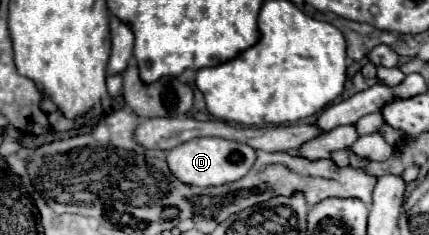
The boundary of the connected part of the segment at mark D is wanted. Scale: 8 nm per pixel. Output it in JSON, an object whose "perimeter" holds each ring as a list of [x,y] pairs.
{"perimeter":[[[212,136],[212,138],[196,138],[172,148],[172,152],[166,154],[166,160],[172,172],[176,172],[176,178],[184,180],[186,184],[222,186],[240,180],[252,168],[252,164],[256,162],[256,150],[236,140]]]}

